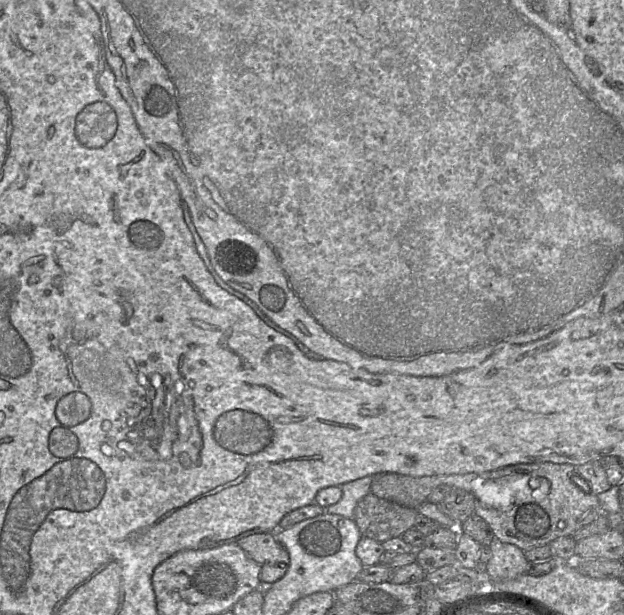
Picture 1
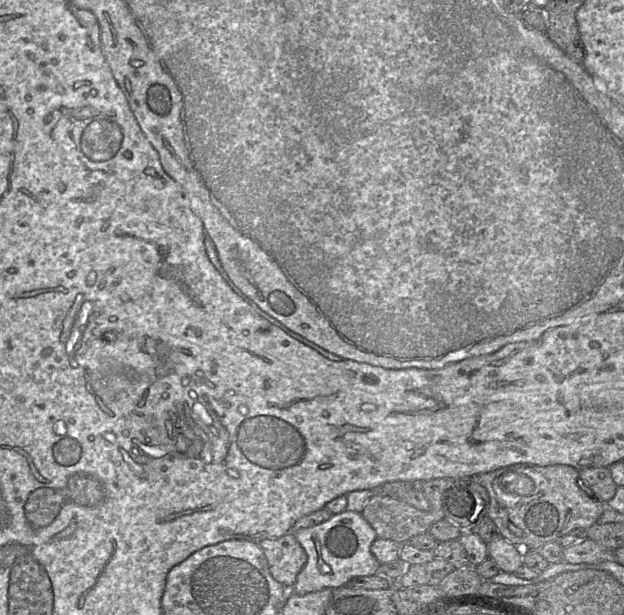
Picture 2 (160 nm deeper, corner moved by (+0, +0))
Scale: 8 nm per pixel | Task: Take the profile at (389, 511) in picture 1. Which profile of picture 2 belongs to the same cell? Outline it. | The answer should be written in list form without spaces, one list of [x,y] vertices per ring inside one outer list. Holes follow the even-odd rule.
[[[445,478],[423,482],[423,493],[430,503],[428,511],[419,510],[402,499],[395,499],[380,491],[368,499],[361,514],[375,530],[377,538],[407,543],[413,536],[427,532],[432,524],[444,518],[442,496],[448,487],[449,479]]]

